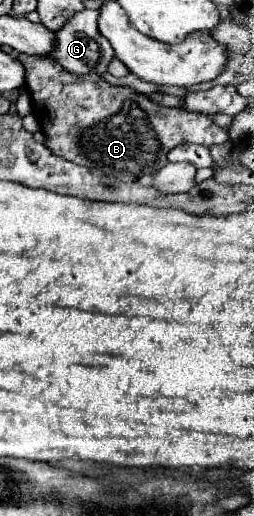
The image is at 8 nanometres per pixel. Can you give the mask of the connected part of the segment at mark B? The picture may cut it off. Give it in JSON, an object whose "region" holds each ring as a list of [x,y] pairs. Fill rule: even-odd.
{"region":[[[19,54],[25,68],[25,86],[31,96],[31,112],[47,136],[45,146],[75,164],[99,170],[115,178],[141,178],[167,164],[167,152],[177,144],[193,142],[215,146],[229,142],[227,128],[217,126],[211,116],[165,108],[129,86],[111,86],[103,90],[103,80],[93,76],[75,76],[47,56]]]}

